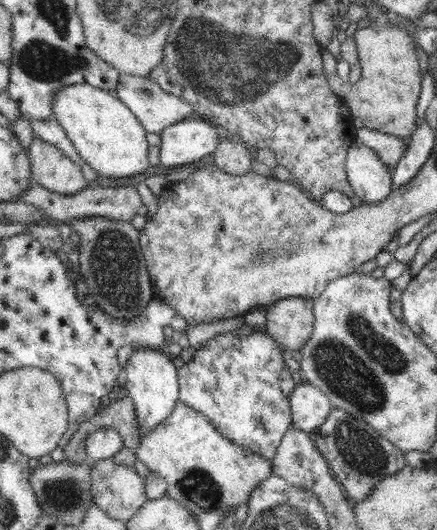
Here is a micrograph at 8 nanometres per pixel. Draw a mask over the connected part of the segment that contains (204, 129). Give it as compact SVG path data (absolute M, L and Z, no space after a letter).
M187 118L163 129L160 135L161 164L169 167L189 164L213 155L221 140L215 124L203 118Z

